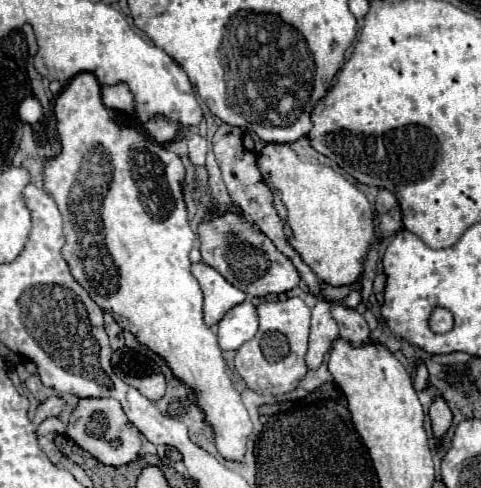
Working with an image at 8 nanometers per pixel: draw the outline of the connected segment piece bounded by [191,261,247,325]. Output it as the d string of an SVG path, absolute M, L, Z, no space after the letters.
M193 263L191 265L191 273L195 275L195 279L201 285L203 291L203 315L205 315L205 323L207 325L215 325L223 319L223 315L243 303L247 299L247 295L243 291L239 291L237 287L233 287L217 269L201 263Z

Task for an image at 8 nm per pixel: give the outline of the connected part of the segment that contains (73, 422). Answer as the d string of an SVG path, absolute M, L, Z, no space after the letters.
M111 397L81 399L69 417L65 435L69 439L73 439L79 447L89 451L103 465L113 465L113 467L135 461L139 457L139 449L141 449L141 433L129 423L119 401L111 399Z

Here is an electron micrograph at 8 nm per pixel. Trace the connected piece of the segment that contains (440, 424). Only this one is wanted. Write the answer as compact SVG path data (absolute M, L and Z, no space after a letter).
M437 399L431 405L429 415L431 415L431 421L433 421L433 433L435 433L435 437L445 437L449 425L451 425L451 419L453 419L447 403L443 399Z

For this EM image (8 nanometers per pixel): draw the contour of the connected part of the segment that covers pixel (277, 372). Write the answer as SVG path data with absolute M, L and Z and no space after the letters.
M299 297L287 301L271 301L257 305L259 331L257 335L243 343L235 353L235 371L241 375L245 385L261 395L283 395L293 391L299 381L307 375L305 353L309 339L311 309Z

